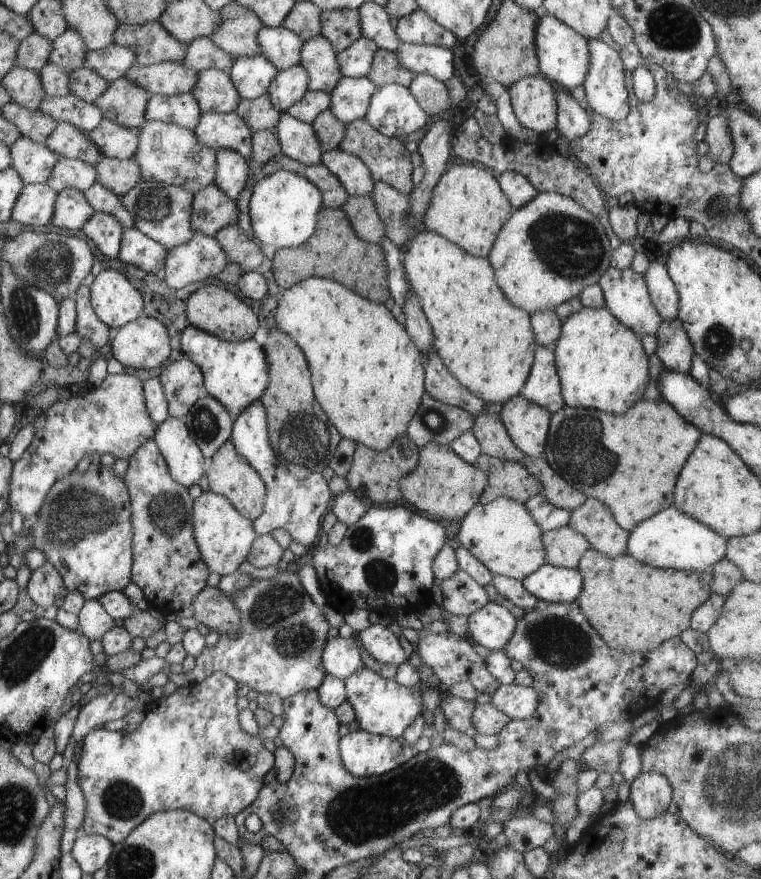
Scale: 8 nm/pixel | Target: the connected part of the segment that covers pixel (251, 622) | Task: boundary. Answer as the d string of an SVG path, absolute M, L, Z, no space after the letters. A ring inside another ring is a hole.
M284 564L278 565L278 573L273 578L254 579L246 588L229 595L232 604L240 613L239 629L231 635L220 635L219 641L214 646L204 648L202 654L196 659L195 666L190 672L169 673L167 676L177 687L185 687L204 682L212 673L220 671L237 683L242 682L258 693L274 693L281 699L307 690L317 690L327 675L321 659L325 644L326 634L330 625L322 610L314 604L296 571Z

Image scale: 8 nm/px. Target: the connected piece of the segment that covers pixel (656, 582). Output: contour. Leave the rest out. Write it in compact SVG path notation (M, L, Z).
M590 547L580 559L583 591L577 598L580 610L602 640L620 652L649 651L678 637L690 627L695 608L704 604L713 590L712 572L654 568L636 562L628 553L616 558Z

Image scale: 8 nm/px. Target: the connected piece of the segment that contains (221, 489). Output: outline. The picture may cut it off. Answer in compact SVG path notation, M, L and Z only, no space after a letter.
M228 439L209 460L205 472L208 478L208 486L212 492L225 496L239 513L248 520L256 520L263 511L267 495L265 482L255 468L236 450L235 444Z

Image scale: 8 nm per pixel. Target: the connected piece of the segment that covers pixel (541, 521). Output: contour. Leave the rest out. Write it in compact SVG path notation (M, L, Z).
M538 493L527 500L525 507L536 521L536 524L539 524L542 532L569 524L571 511L550 504L550 501L542 493Z

